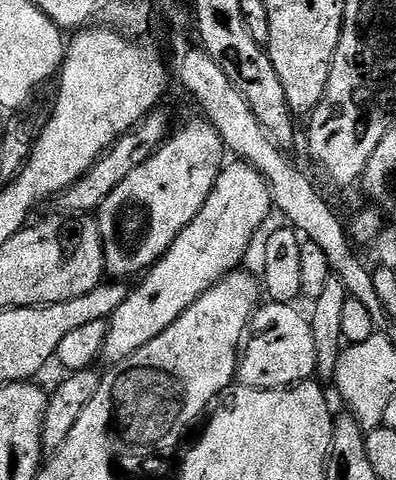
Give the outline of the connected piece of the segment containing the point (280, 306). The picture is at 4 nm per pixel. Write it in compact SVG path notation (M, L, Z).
M264 303L248 321L247 330L242 338L242 348L238 354L236 381L247 389L286 389L301 381L313 380L316 372L314 355L314 335L310 331L310 320L296 310L292 303Z

